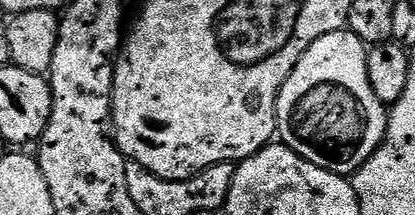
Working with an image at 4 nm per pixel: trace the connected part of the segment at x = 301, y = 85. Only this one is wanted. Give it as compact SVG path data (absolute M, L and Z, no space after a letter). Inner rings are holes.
M340 30L333 34L325 34L321 38L317 38L317 42L313 42L313 46L309 46L309 50L305 50L305 54L301 58L301 62L297 62L295 72L289 74L289 78L285 82L285 86L279 91L279 101L275 107L275 118L277 121L277 136L282 143L286 144L301 158L305 158L309 162L313 162L313 166L321 166L330 172L336 172L338 176L348 178L354 177L355 171L364 164L383 142L383 135L387 132L387 117L389 115L388 105L383 104L377 98L377 94L373 94L373 86L369 82L369 70L367 69L367 53L368 45L364 44L361 38L357 38L357 34L353 34L350 30Z

